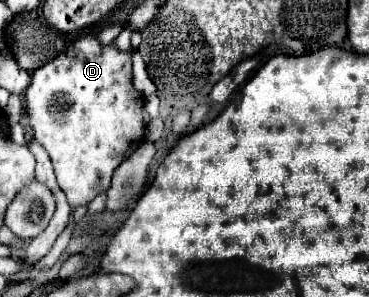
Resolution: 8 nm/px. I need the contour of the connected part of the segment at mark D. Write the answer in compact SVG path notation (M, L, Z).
M93 35L77 39L65 53L33 71L31 85L25 91L25 111L29 115L35 139L45 147L53 161L57 183L67 195L71 207L85 205L99 193L107 191L113 171L145 139L143 95L137 93L131 81L131 55L119 51L113 43L105 47L99 45Z

